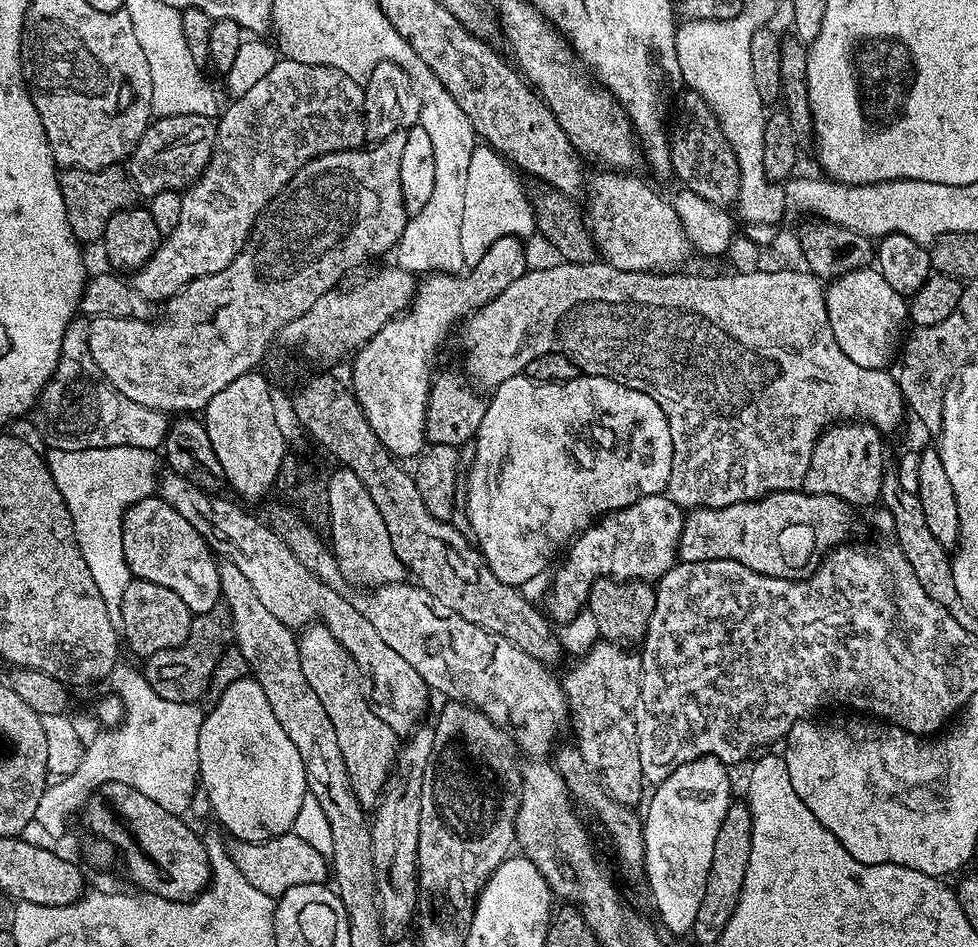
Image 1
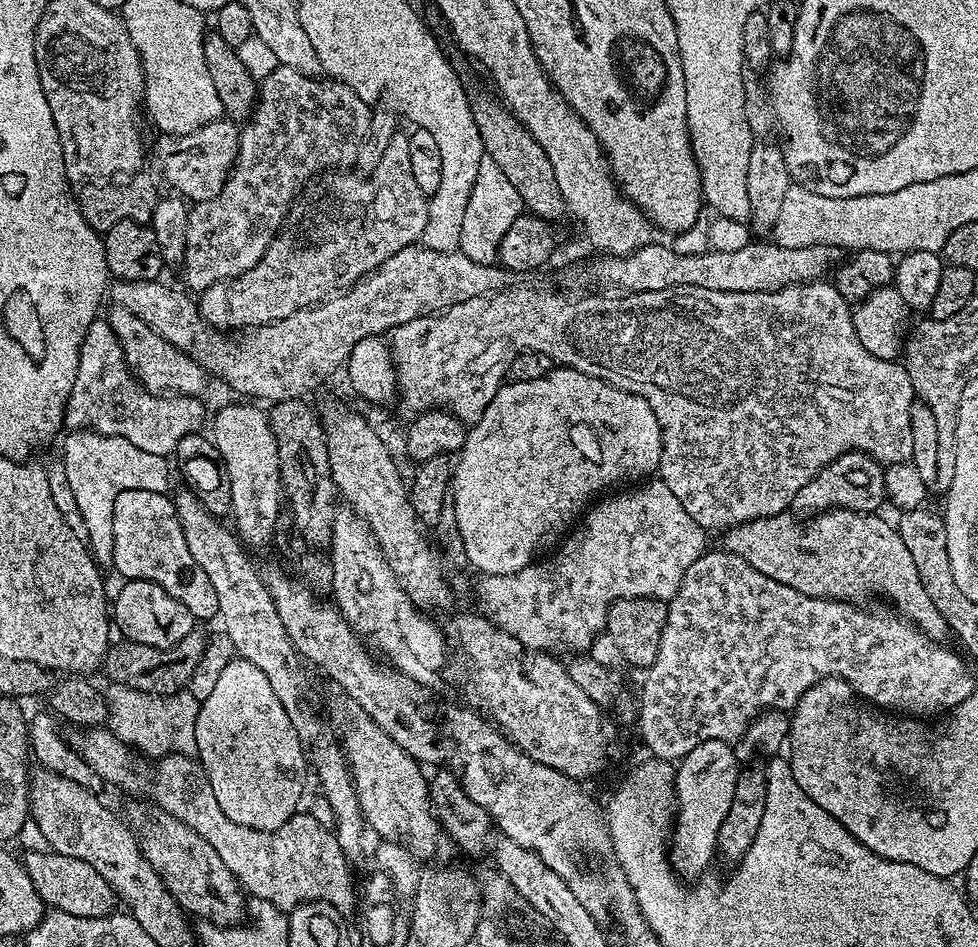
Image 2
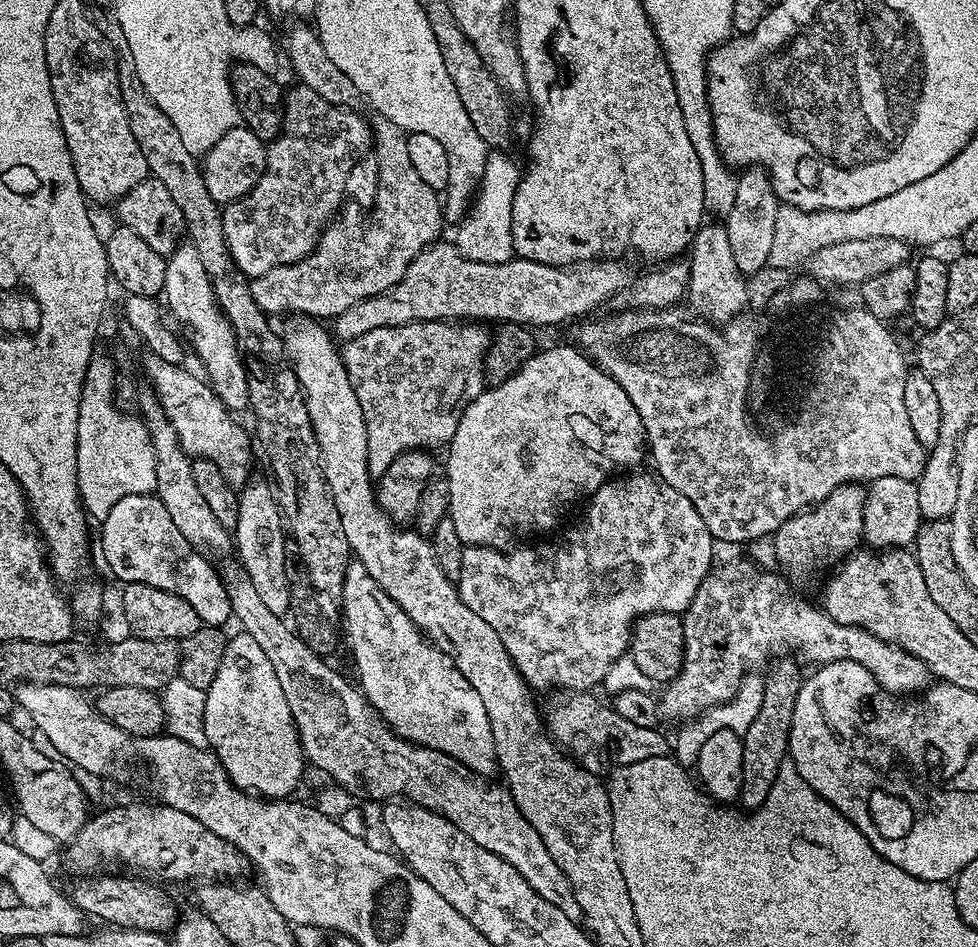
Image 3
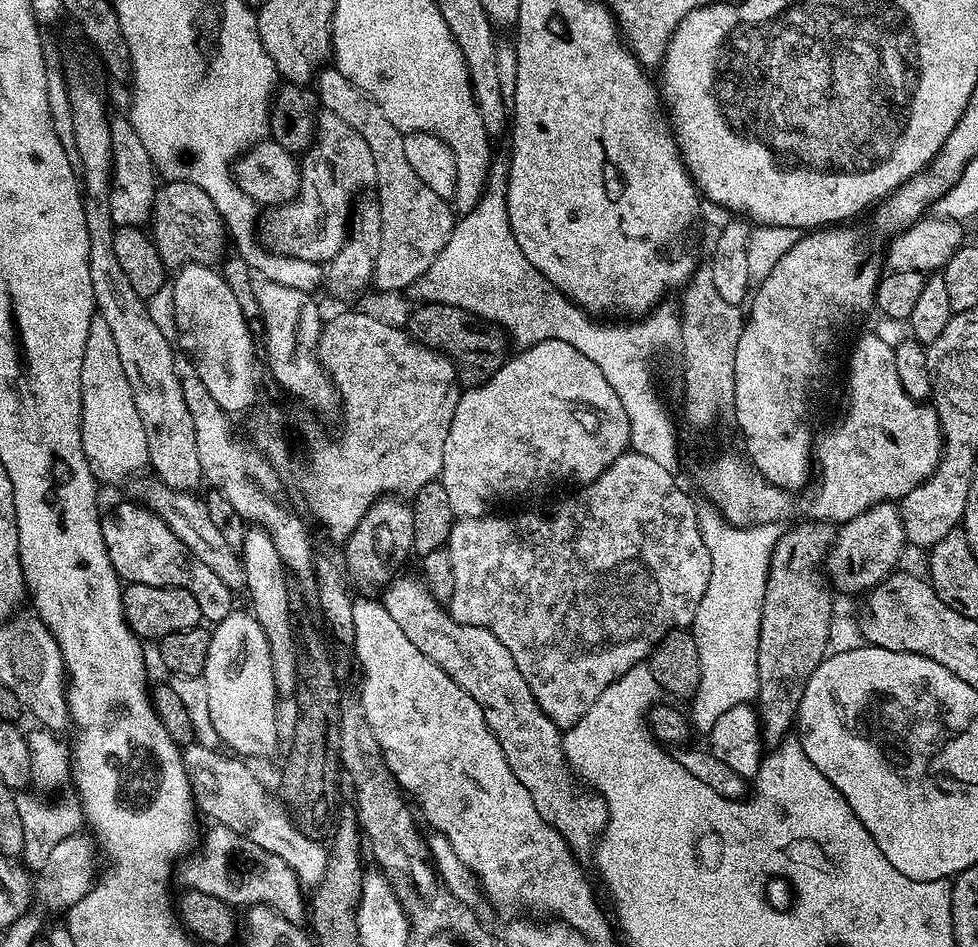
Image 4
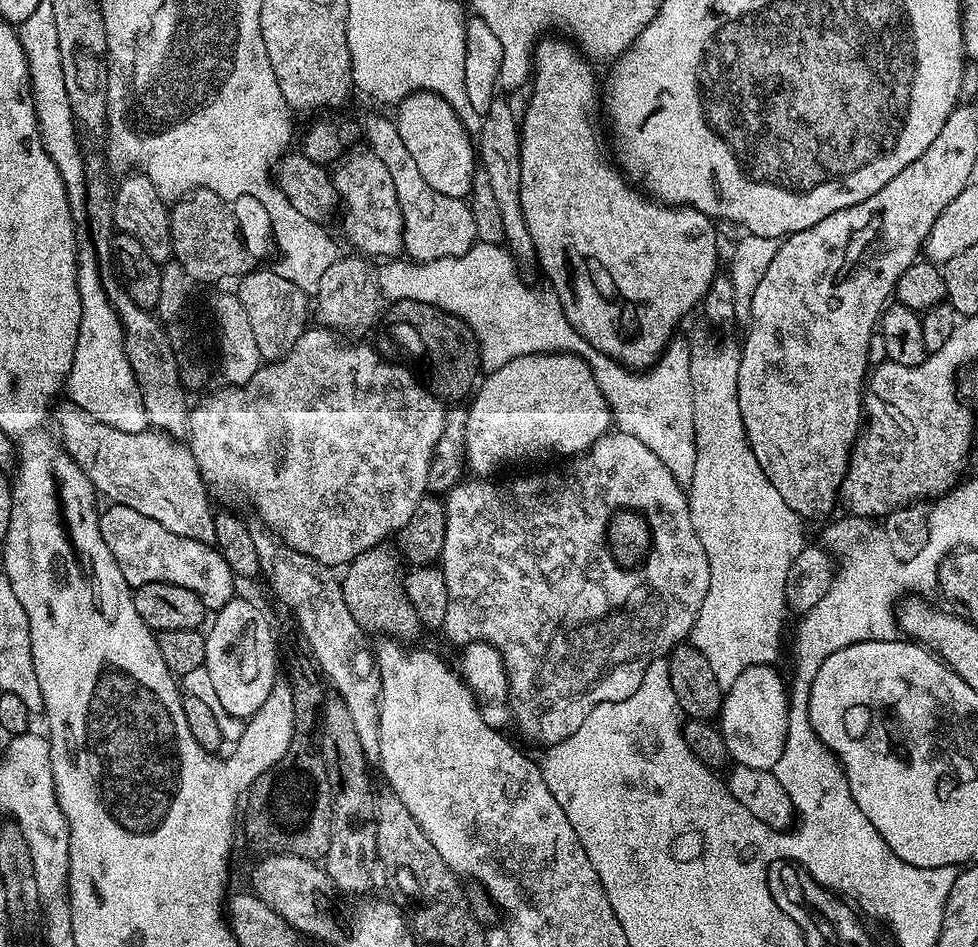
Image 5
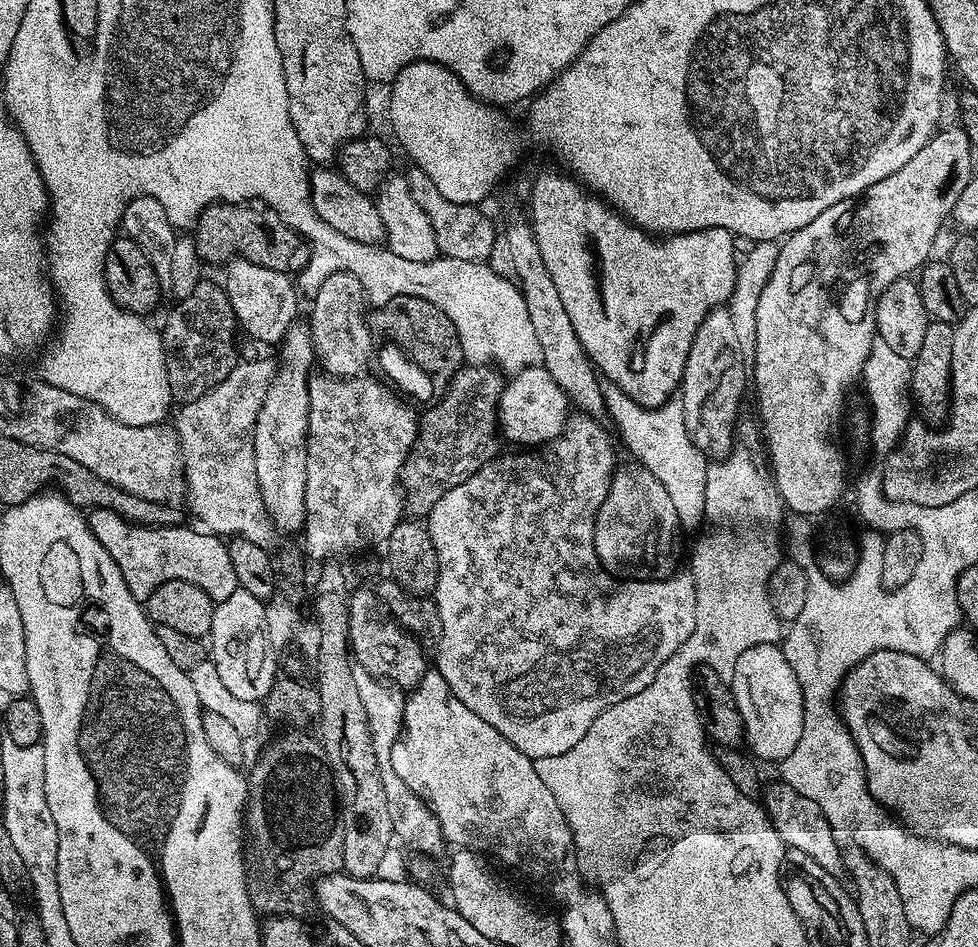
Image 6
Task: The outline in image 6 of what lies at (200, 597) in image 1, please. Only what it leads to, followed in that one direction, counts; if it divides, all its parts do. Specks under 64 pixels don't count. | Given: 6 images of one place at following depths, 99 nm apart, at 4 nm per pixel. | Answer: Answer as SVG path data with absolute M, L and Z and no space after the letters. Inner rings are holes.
M93 508L87 517L94 538L98 538L110 558L114 558L118 570L122 570L122 578L126 578L130 594L134 594L136 600L147 600L158 586L162 586L162 582L171 580L185 580L194 582L194 586L202 586L214 602L230 598L230 594L236 592L234 565L230 562L228 545L221 537L204 530L195 532L185 526L148 528L145 524L132 524L109 508Z

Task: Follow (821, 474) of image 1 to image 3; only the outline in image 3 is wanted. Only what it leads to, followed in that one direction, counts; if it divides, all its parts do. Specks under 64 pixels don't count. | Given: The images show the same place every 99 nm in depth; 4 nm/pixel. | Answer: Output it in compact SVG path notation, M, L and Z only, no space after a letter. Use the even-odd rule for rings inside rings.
M843 484L822 502L813 504L797 516L782 522L782 526L778 526L774 534L776 560L781 568L779 571L789 581L808 580L815 572L827 573L849 554L857 551L864 535L865 495L865 489L861 485Z

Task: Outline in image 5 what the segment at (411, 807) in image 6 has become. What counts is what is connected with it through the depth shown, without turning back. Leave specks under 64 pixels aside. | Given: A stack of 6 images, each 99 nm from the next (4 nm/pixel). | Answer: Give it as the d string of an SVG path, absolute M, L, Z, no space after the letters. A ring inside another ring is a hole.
M267 530L255 533L254 546L258 546L261 573L272 579L272 588L277 598L296 615L300 632L305 642L312 647L312 656L321 668L319 671L323 679L335 695L346 702L350 718L354 718L354 726L358 729L364 756L370 762L379 761L380 673L376 671L376 658L369 637L358 626L358 622L354 622L354 614L350 614L346 598L342 598L337 573L335 576L332 573L335 571L329 565L319 564L314 558L288 547L279 536Z

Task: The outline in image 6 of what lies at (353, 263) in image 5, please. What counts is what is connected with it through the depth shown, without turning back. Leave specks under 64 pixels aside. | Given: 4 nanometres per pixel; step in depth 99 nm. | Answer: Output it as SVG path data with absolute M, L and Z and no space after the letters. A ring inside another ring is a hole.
M335 272L330 274L330 278L326 278L326 282L322 282L322 286L318 286L318 294L311 297L312 313L306 319L306 327L312 334L312 347L316 349L316 360L318 361L325 373L329 376L359 376L365 371L364 368L374 356L374 337L370 327L369 317L364 316L364 308L366 309L366 297L362 282L358 282L358 278L354 278L352 272Z

